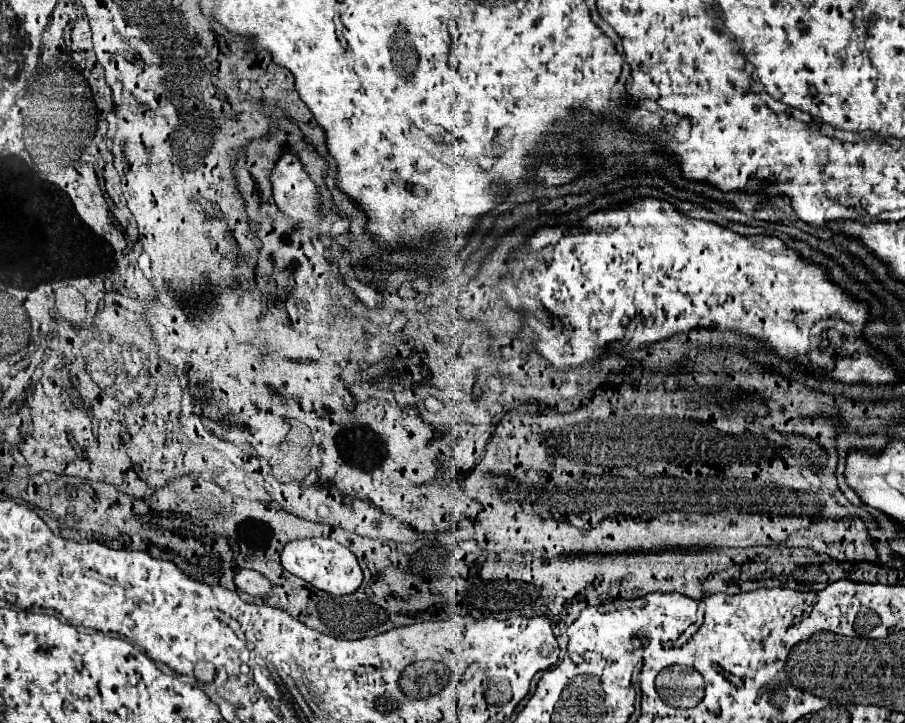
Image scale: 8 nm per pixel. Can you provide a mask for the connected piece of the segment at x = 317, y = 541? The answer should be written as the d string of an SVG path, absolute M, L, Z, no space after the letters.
M306 538L306 540L296 540L286 544L286 548L282 550L282 566L290 574L312 584L314 588L334 596L352 594L352 590L356 590L356 586L360 586L364 580L356 556L346 546L328 538Z

